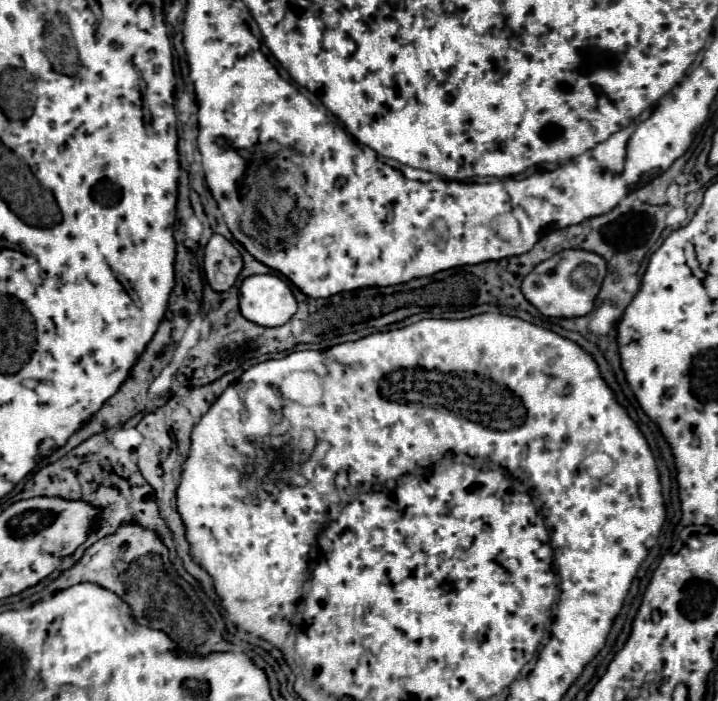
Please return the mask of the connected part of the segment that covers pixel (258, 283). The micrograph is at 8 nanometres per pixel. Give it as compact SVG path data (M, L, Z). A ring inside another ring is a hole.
M252 275L240 285L240 311L260 327L280 327L296 313L296 299L280 277Z

